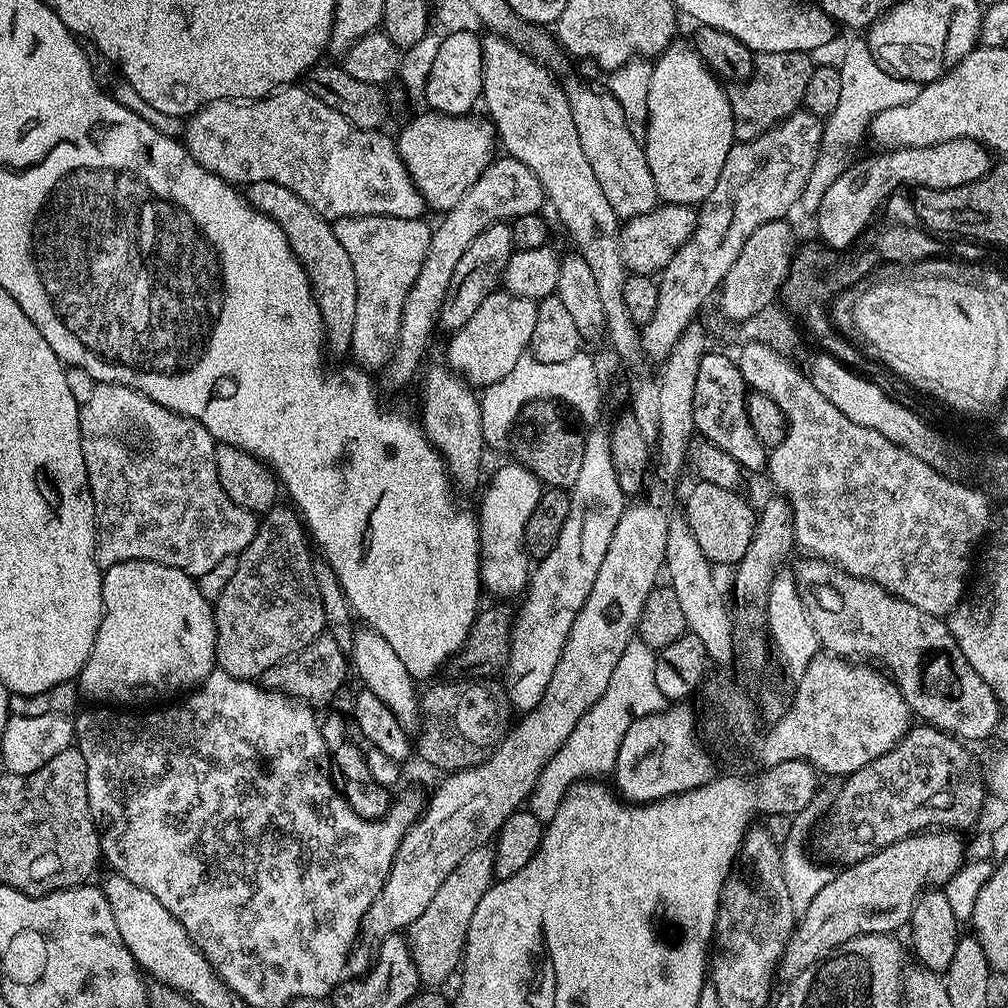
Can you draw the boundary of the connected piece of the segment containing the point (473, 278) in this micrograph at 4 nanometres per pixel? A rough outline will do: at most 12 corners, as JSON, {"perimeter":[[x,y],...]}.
{"perimeter":[[508,222],[486,226],[458,258],[440,328],[455,330],[501,287]]}

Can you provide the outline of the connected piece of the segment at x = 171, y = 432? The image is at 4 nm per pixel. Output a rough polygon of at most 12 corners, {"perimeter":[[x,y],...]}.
{"perimeter":[[80,406],[96,561],[198,578],[250,546],[202,422]]}

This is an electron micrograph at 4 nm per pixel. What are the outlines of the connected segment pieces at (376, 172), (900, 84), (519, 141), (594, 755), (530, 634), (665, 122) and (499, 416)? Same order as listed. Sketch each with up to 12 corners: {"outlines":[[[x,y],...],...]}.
{"outlines":[[[307,87],[215,100],[182,143],[229,184],[329,222],[419,221],[384,130]],[[867,39],[838,61],[842,95],[823,121],[799,211],[815,214],[872,119],[919,84],[886,74]],[[504,34],[483,37],[482,102],[505,153],[597,283],[605,335],[655,445],[657,379],[624,302],[620,219],[567,89]],[[634,638],[606,694],[542,770],[546,826],[574,785],[616,767],[635,720],[663,711],[655,651]],[[607,431],[587,433],[570,515],[535,565],[502,683],[546,694],[626,507]],[[695,48],[652,64],[642,143],[657,197],[699,206],[736,135]],[[581,350],[566,362],[525,354],[483,389],[485,445],[509,443],[524,407],[569,404],[600,416],[600,372]]]}

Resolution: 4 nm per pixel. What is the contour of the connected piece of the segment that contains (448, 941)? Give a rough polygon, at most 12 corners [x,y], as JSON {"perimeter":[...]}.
{"perimeter":[[470,850],[406,929],[421,985],[461,967],[494,851]]}

